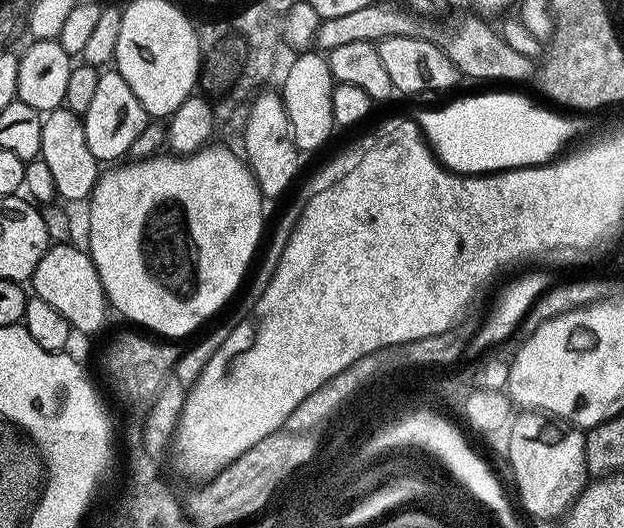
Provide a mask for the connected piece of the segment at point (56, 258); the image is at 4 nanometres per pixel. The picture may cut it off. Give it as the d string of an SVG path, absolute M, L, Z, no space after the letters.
M69 241L50 245L44 256L40 256L40 264L36 264L36 272L28 282L32 287L33 297L52 304L52 308L56 308L56 312L60 312L60 316L64 316L64 320L68 320L70 327L77 333L79 330L82 334L94 334L106 326L106 293L89 253L83 247L81 250L72 245Z

